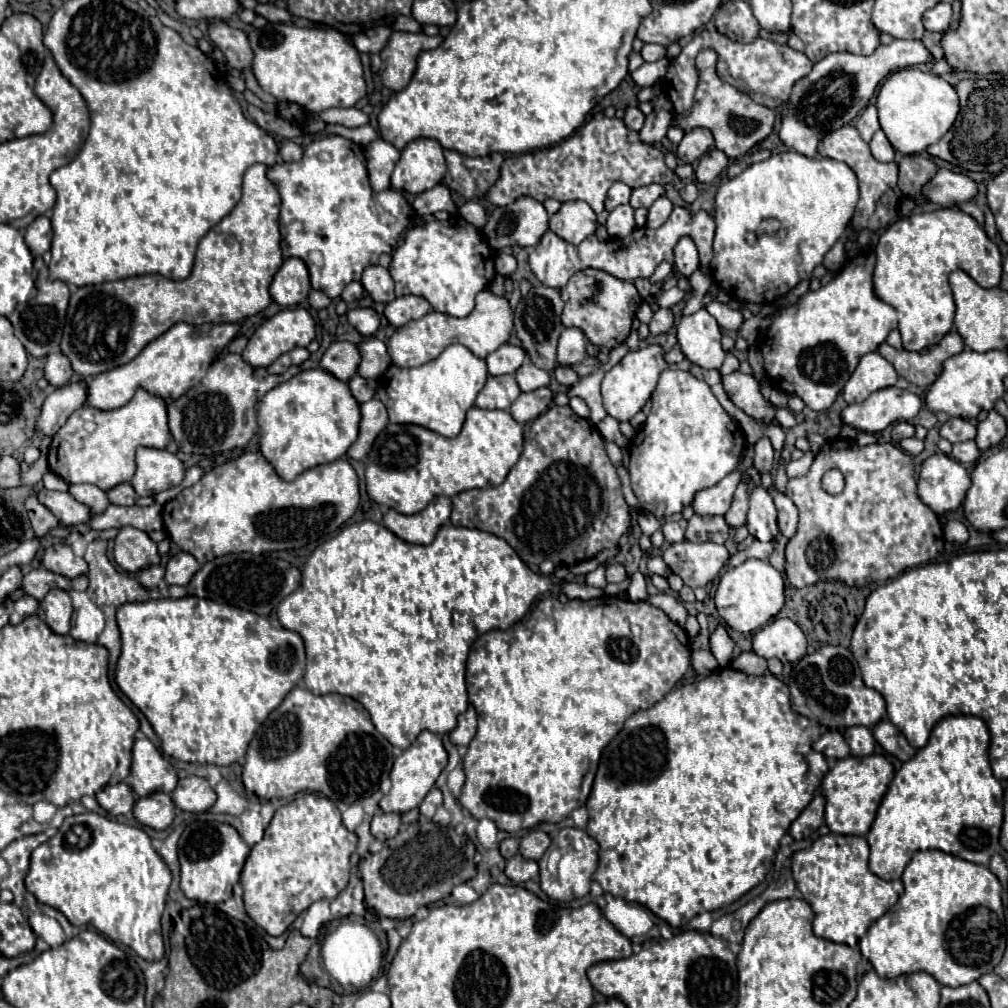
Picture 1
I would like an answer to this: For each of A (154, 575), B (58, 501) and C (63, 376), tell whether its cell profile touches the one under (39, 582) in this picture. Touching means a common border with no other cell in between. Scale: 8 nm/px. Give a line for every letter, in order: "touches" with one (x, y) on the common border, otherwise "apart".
A: apart
B: apart
C: apart

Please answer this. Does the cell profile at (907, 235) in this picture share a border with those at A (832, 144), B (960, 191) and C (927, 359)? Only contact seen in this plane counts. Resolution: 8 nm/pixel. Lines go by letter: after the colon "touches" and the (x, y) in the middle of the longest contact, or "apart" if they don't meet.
A: touches (888, 226)
B: touches (948, 207)
C: touches (930, 345)

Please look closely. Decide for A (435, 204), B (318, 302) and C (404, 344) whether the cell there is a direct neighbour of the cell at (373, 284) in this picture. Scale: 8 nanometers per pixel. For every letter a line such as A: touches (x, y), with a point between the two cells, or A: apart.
A: apart
B: apart
C: apart

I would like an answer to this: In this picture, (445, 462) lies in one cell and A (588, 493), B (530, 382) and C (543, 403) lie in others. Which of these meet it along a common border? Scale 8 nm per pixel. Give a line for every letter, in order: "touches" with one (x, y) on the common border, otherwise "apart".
A: touches (505, 476)
B: apart
C: touches (515, 419)

